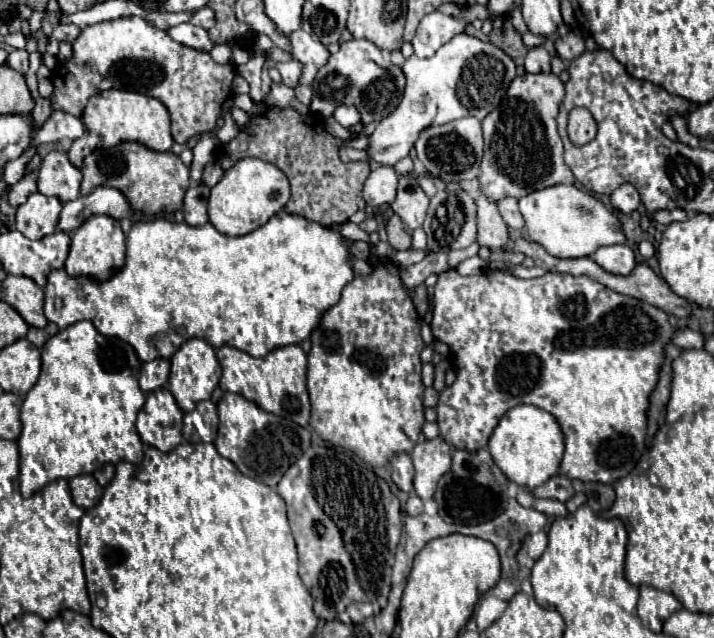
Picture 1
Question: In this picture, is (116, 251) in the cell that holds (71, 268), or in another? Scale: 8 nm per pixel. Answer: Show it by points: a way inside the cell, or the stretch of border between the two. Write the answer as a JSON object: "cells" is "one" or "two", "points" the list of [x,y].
{"cells":"one","points":[[100,263],[111,248]]}

